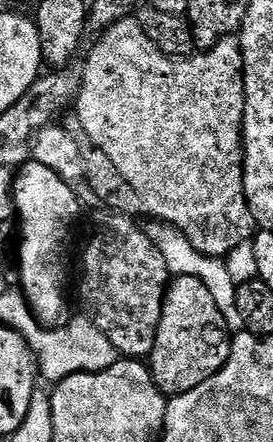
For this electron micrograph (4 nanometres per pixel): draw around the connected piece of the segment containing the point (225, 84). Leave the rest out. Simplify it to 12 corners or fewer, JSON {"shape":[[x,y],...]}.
{"shape":[[102,31],[77,115],[205,256],[251,242],[243,47]]}

